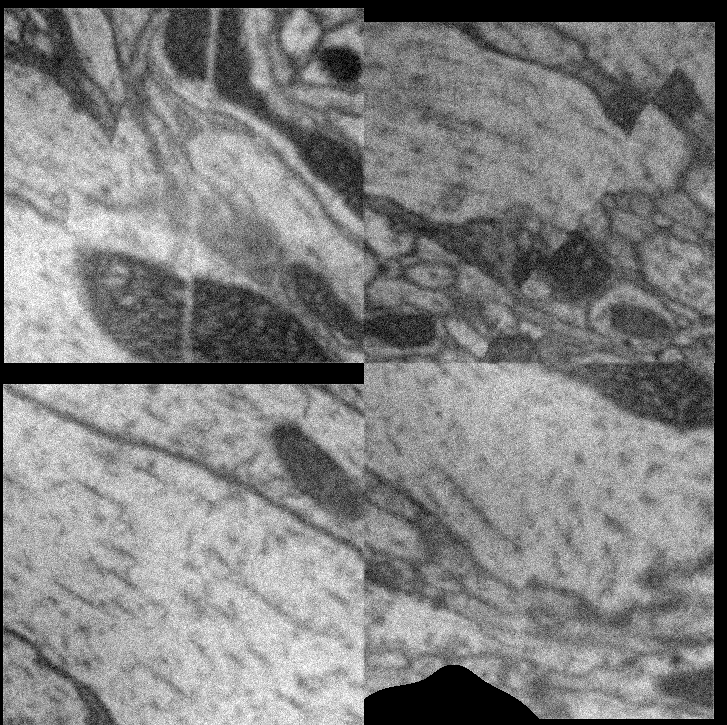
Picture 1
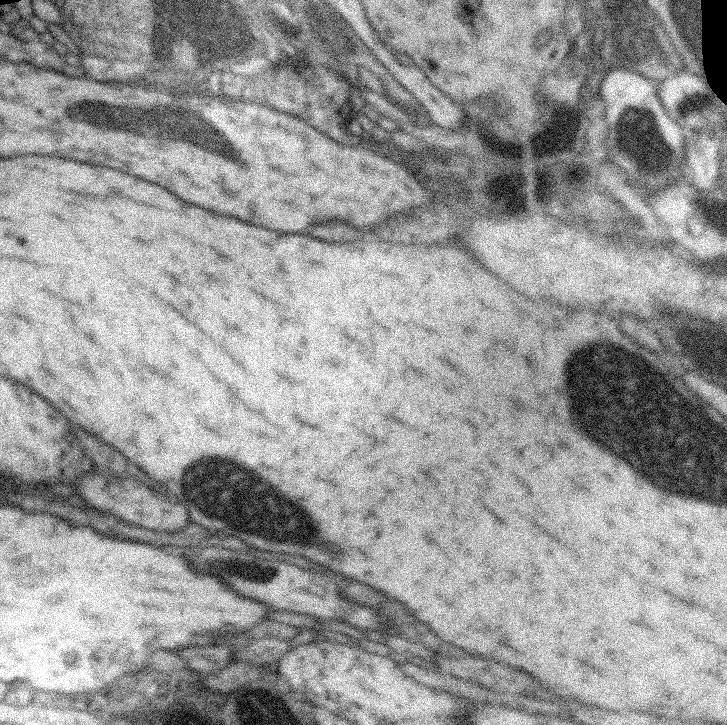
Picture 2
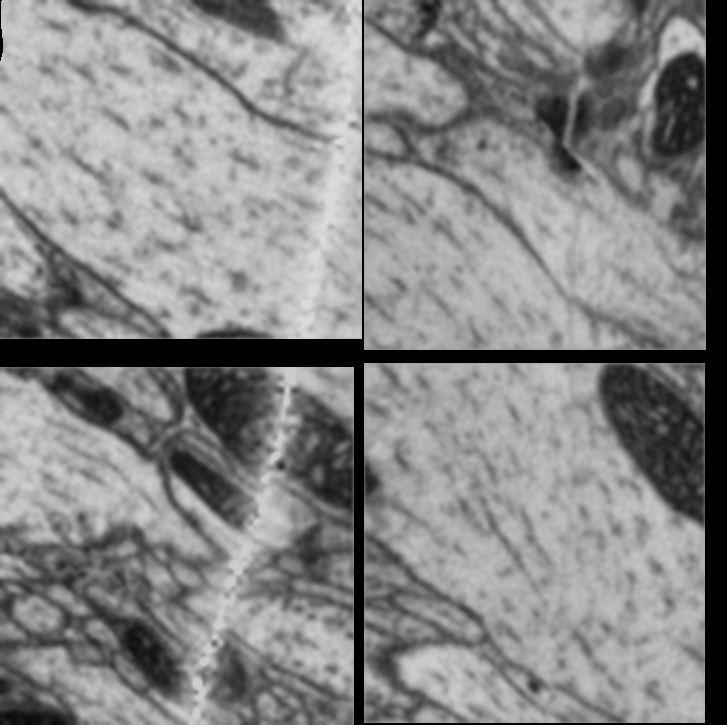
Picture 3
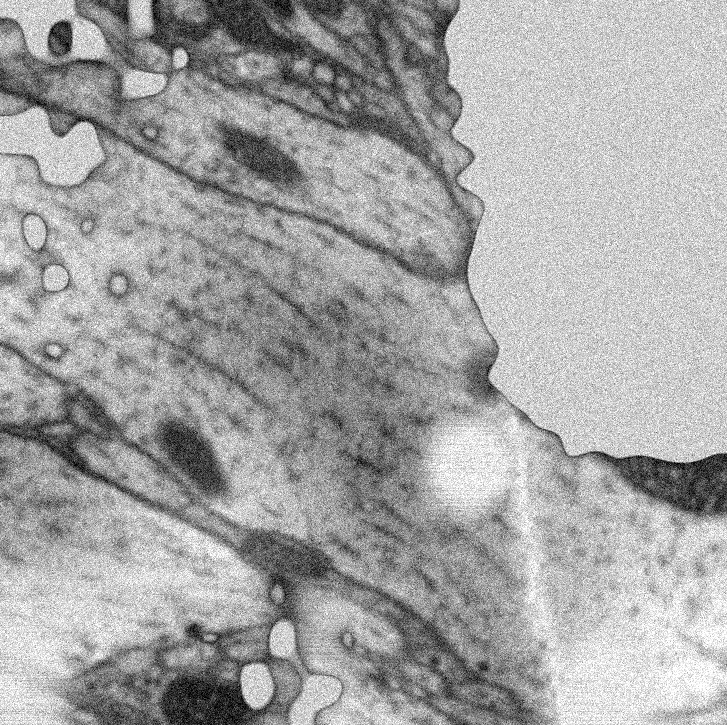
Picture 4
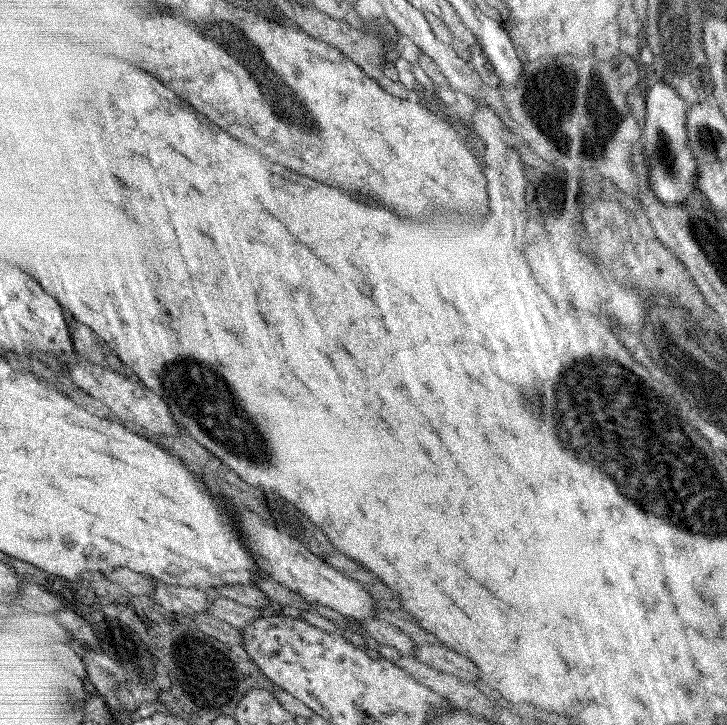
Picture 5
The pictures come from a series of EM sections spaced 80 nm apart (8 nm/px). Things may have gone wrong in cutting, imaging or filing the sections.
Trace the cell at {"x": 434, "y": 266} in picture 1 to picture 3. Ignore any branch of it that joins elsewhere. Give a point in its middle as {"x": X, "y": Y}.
{"x": 41, "y": 617}

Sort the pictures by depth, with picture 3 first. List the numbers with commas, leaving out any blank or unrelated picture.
3, 2, 5, 4, 1

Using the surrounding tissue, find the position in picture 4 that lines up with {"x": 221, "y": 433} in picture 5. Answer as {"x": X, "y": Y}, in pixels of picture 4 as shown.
{"x": 205, "y": 491}

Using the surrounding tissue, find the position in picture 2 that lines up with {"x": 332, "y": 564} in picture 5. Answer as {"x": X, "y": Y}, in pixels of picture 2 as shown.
{"x": 367, "y": 595}

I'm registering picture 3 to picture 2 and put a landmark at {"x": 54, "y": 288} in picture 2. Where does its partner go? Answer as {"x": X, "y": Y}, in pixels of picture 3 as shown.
{"x": 119, "y": 185}

